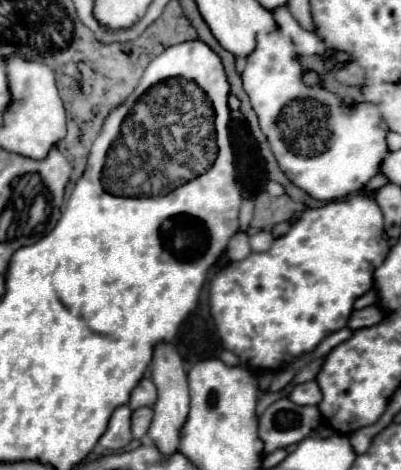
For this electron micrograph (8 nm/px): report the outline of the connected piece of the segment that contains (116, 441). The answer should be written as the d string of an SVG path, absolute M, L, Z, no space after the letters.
M127 405L117 407L109 419L107 431L99 439L99 445L103 445L105 449L111 449L111 451L125 447L131 441L129 425L131 425L131 409Z

